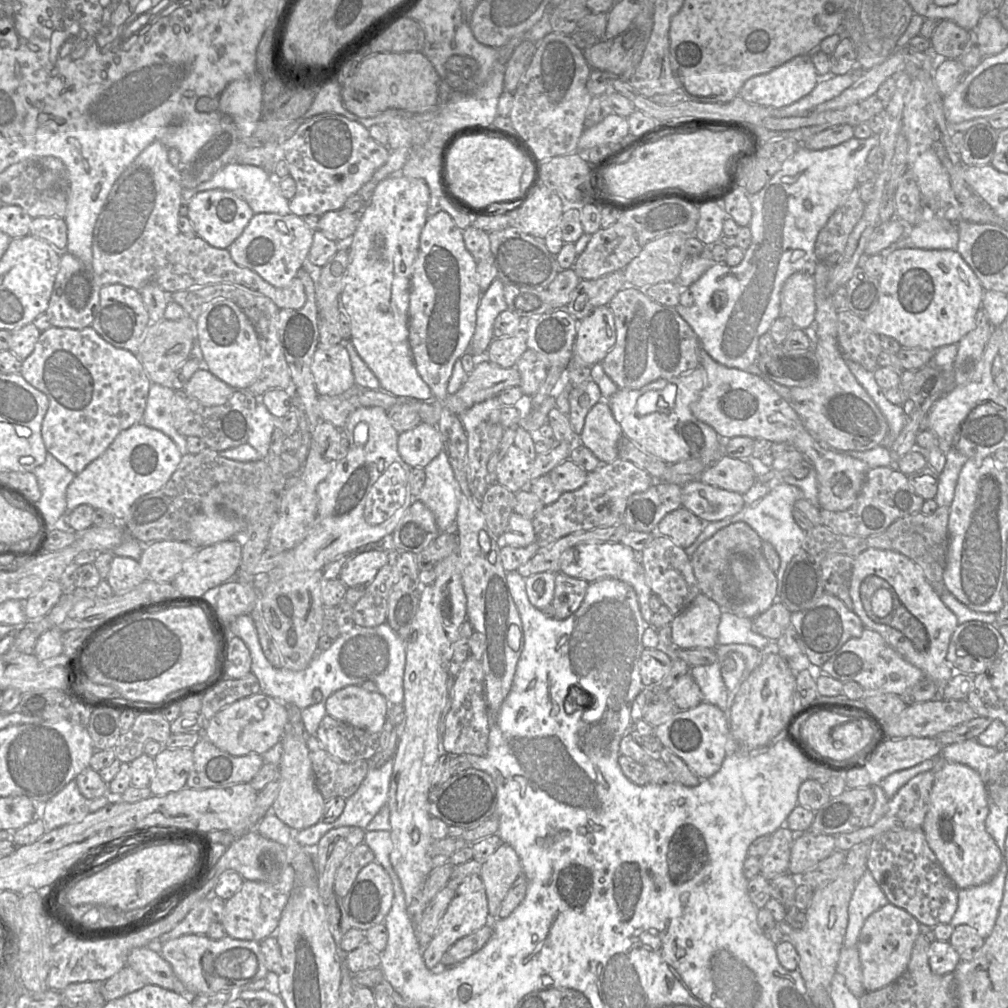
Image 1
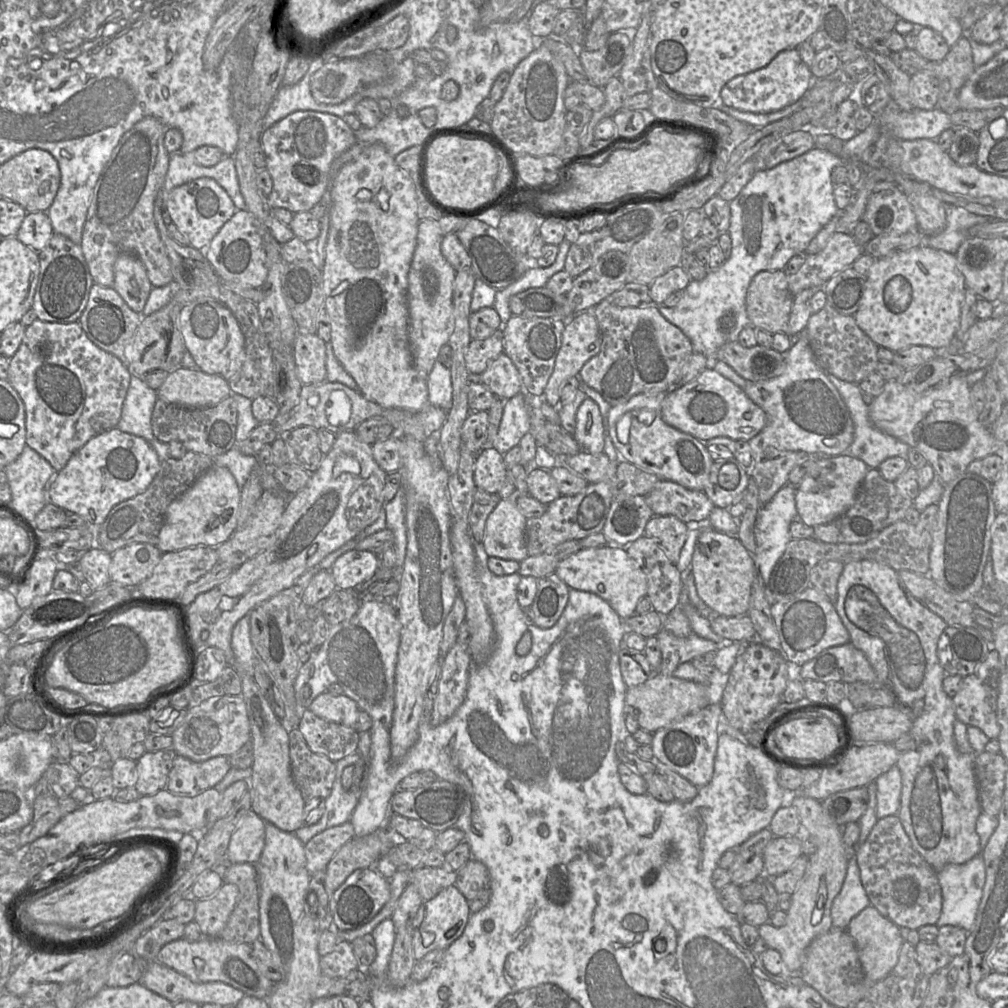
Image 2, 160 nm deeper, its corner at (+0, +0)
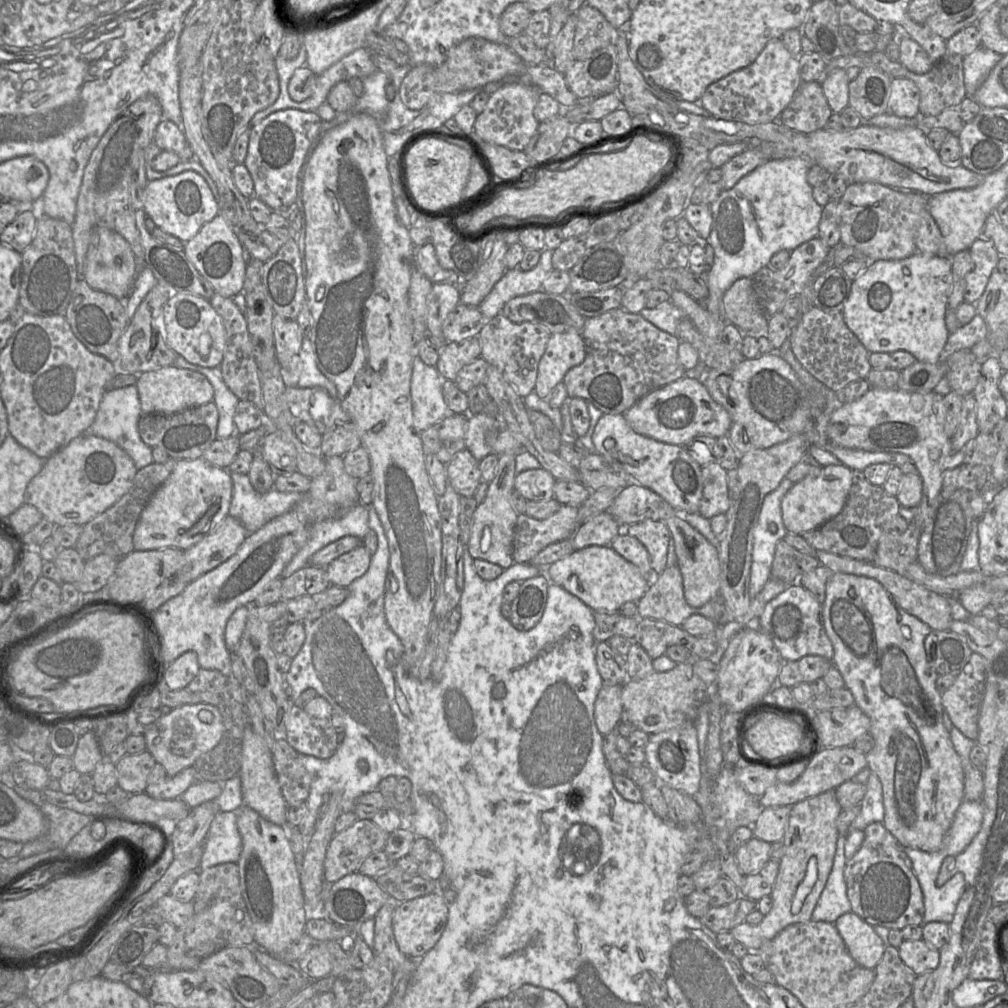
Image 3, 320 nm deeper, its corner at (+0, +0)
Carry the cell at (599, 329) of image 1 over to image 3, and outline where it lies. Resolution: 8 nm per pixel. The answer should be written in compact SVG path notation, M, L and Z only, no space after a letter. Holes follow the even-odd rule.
M581 333L551 334L538 365L534 392L542 399L548 398L565 374L581 364L585 356Z

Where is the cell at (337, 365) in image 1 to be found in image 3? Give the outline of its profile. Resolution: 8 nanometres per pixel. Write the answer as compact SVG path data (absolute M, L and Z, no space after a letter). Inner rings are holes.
M275 314L273 321L276 359L283 369L289 368L299 354L304 335L296 320L285 319Z

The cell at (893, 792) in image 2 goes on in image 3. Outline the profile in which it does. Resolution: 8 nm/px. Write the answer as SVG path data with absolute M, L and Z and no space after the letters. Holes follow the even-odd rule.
M871 772L866 784L867 792L860 803L860 812L853 820L851 830L865 830L866 827L874 822L883 822L884 804L882 784L878 776Z

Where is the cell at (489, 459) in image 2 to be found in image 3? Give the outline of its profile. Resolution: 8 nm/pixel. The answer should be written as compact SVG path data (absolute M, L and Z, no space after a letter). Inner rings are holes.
M463 449L453 455L446 463L448 483L461 497L473 497L481 483L479 461Z

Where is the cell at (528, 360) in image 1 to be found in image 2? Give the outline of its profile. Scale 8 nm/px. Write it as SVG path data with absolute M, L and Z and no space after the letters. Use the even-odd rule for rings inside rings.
M504 353L472 379L478 380L500 399L510 399L524 392L517 368Z

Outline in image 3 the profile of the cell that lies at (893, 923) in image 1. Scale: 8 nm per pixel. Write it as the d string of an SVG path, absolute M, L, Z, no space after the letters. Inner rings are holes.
M852 911L840 916L835 926L853 959L864 968L875 969L886 945L873 926Z

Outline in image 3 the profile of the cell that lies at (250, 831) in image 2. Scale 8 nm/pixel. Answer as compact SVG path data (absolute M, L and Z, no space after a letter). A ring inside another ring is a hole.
M219 811L216 814L203 843L203 849L199 871L222 863L237 863L243 845L237 827L236 811Z

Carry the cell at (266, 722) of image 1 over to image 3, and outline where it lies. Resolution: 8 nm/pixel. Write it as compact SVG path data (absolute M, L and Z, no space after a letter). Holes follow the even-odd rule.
M208 703L184 704L164 713L143 735L149 751L168 775L174 775L194 764L203 754L213 749L225 733L219 709Z

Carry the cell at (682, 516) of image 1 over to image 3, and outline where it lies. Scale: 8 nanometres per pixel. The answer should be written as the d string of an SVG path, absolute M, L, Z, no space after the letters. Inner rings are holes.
M643 520L623 526L622 534L637 538L647 549L652 569L660 574L667 567L668 546L672 535L664 521Z

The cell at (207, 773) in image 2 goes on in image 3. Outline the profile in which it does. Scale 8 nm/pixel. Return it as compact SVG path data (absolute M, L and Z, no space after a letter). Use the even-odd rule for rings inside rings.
M156 763L155 767L148 776L145 793L156 799L177 799L195 782L196 770L193 766L181 770L174 775L168 775L164 767L161 764Z

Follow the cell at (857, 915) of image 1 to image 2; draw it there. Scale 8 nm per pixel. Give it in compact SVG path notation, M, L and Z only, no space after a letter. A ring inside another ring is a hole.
M850 859L841 891L832 903L831 919L833 927L846 930L852 918L869 906L871 906L871 903L861 883L860 870L856 859Z

